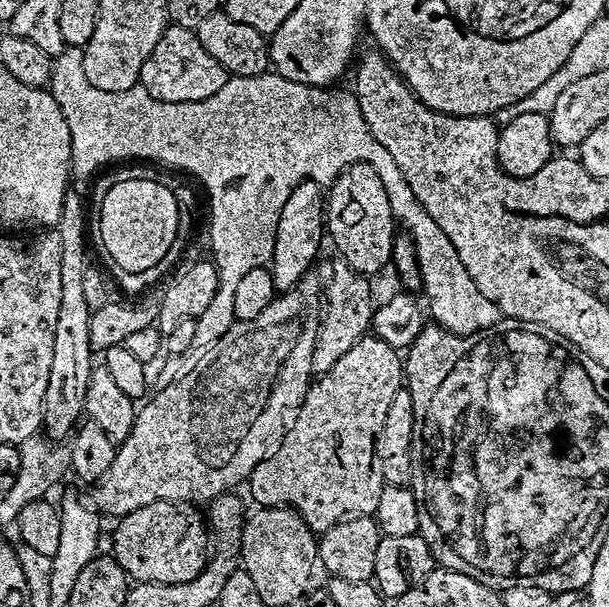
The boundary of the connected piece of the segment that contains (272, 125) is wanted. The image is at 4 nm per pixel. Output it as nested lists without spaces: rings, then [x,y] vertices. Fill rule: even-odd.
[[[66,47],[62,55],[53,59],[53,71],[49,74],[48,90],[52,92],[59,109],[63,109],[63,117],[67,121],[67,129],[71,129],[71,157],[73,166],[71,175],[74,180],[89,179],[96,173],[97,167],[109,163],[112,159],[158,159],[161,163],[170,163],[173,167],[182,167],[201,178],[205,191],[209,194],[209,211],[213,216],[209,219],[209,243],[213,246],[211,258],[217,265],[219,273],[219,289],[215,293],[211,305],[203,309],[195,325],[195,344],[208,345],[219,341],[227,329],[235,322],[235,285],[251,269],[263,267],[273,257],[275,245],[275,229],[279,225],[279,213],[283,213],[283,204],[291,197],[291,189],[300,182],[301,176],[315,180],[322,185],[332,185],[345,168],[353,163],[369,163],[379,173],[379,181],[383,181],[383,189],[387,189],[387,197],[391,201],[394,220],[401,223],[407,234],[413,238],[417,250],[417,267],[419,283],[425,286],[425,295],[429,298],[427,311],[434,315],[440,326],[457,335],[475,335],[493,327],[502,319],[499,308],[479,289],[475,289],[475,281],[467,277],[467,269],[463,269],[463,261],[459,261],[459,253],[455,253],[455,245],[447,241],[447,233],[431,221],[431,217],[419,205],[415,193],[411,193],[411,185],[407,185],[407,177],[399,173],[399,165],[371,137],[367,129],[367,121],[363,121],[363,113],[359,113],[357,96],[345,91],[322,90],[310,87],[308,91],[298,84],[296,79],[285,79],[279,73],[266,73],[243,77],[230,77],[211,97],[194,103],[164,103],[152,99],[144,87],[133,86],[129,91],[107,92],[97,89],[87,81],[84,72],[84,50],[80,47]],[[309,94],[310,117],[309,136],[304,139],[297,135],[297,99]]]

